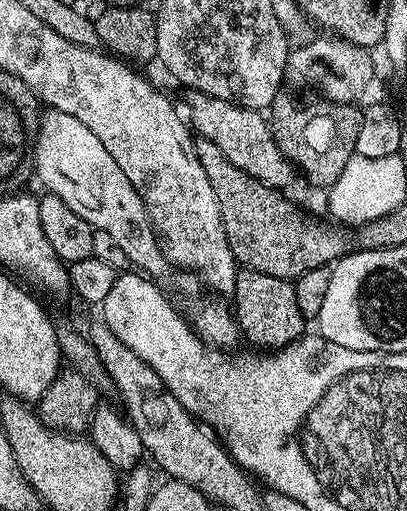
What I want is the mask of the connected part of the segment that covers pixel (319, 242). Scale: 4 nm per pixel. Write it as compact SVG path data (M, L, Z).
M197 139L196 157L210 178L214 198L218 200L226 242L237 265L253 268L274 278L295 281L306 270L331 266L350 251L348 236L341 227L304 220L304 216L284 197L283 191L264 185L232 165L208 140Z

